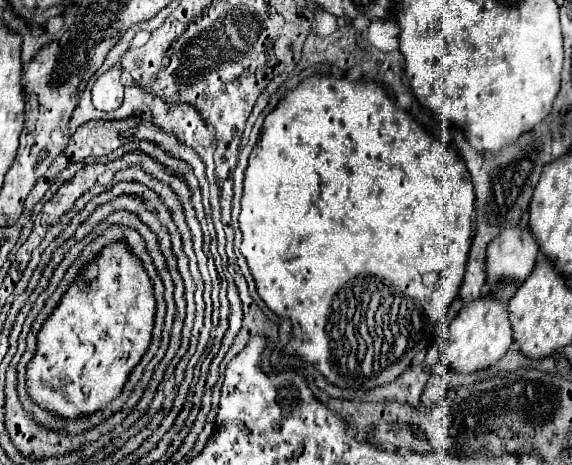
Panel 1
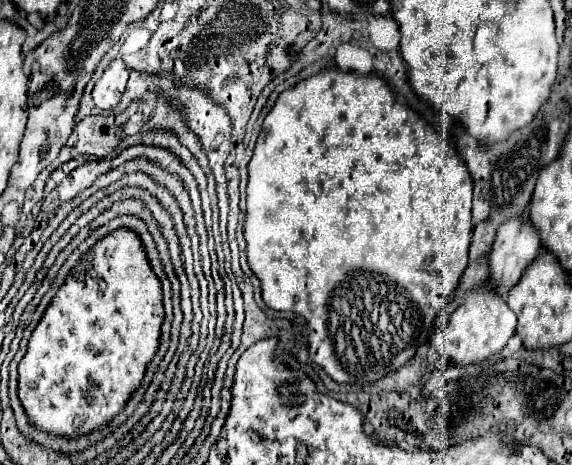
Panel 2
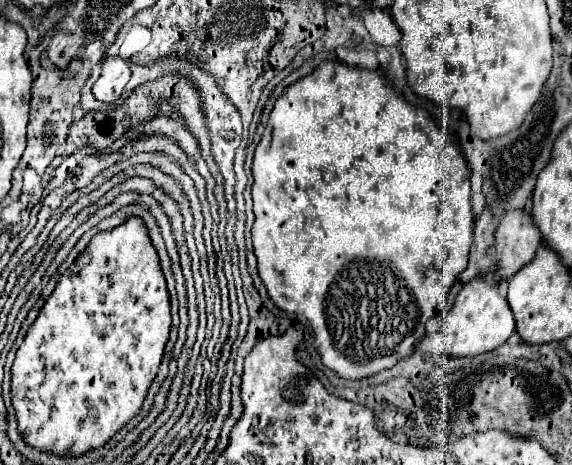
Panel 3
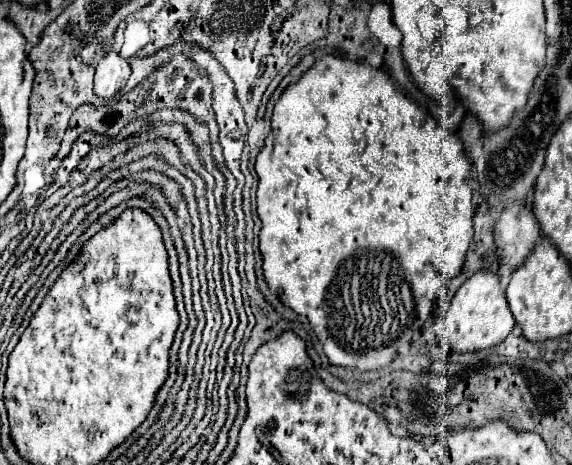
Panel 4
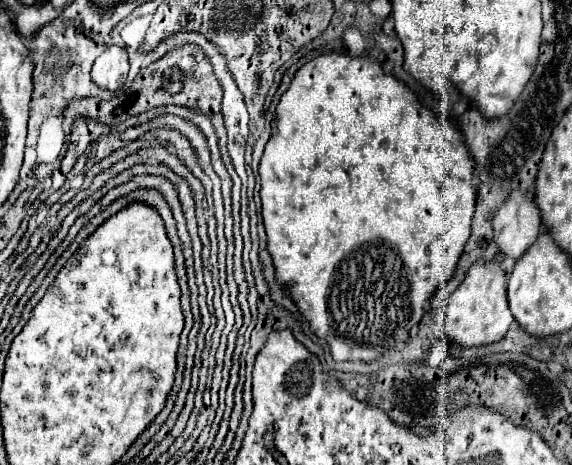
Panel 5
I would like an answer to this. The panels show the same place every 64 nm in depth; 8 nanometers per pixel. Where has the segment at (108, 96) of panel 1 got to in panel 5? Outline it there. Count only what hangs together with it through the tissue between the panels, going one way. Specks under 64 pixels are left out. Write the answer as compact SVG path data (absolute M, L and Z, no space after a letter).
M120 46L106 48L94 62L92 68L92 80L98 88L116 92L120 90L128 80L128 56L126 50Z

